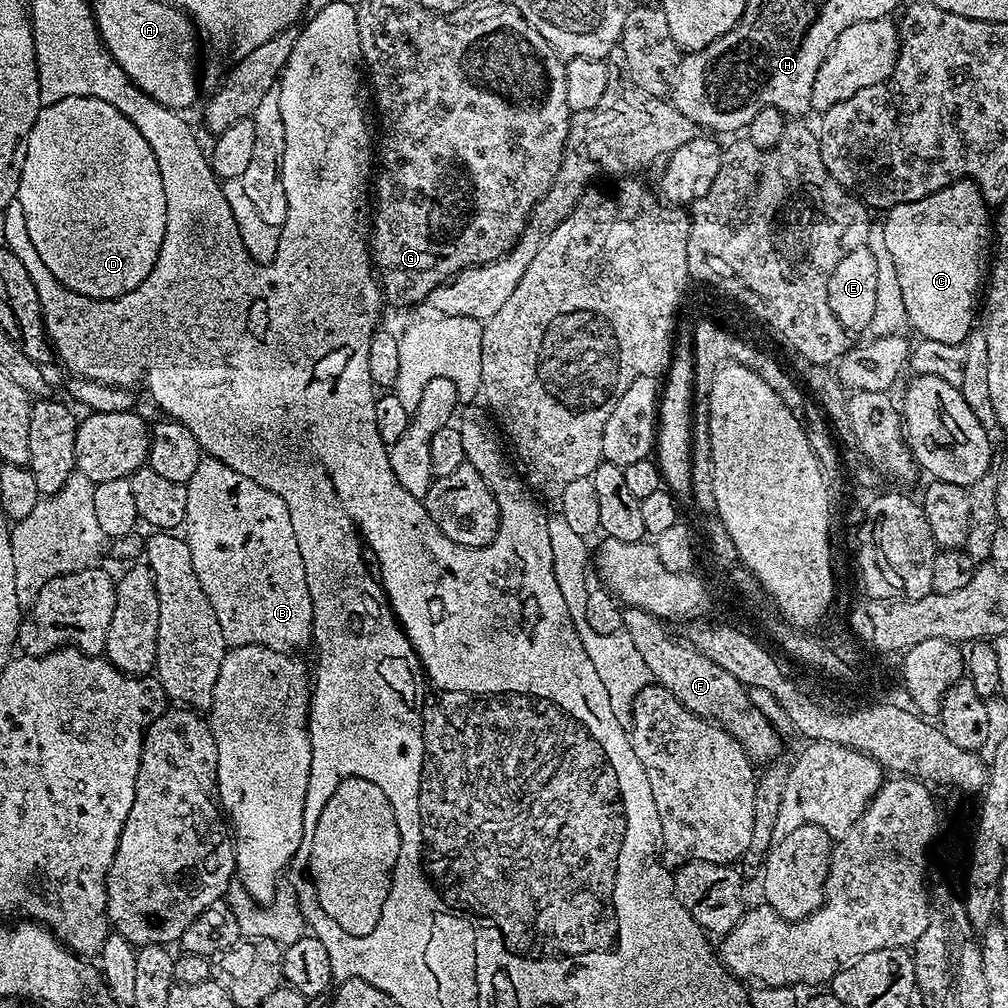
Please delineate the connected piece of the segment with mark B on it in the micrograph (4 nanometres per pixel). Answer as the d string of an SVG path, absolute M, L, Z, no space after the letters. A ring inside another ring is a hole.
M201 455L197 468L186 484L186 518L182 525L184 541L190 546L190 558L194 562L194 574L198 574L198 582L202 582L202 590L206 590L206 598L210 598L210 606L214 606L214 614L218 614L218 626L222 626L222 638L225 645L237 648L247 644L261 644L275 652L295 653L296 648L304 648L313 643L312 639L312 603L310 590L306 586L306 566L302 566L302 553L298 551L298 538L294 538L294 522L290 522L290 510L286 510L286 502L274 494L274 490L266 490L266 486L258 486L254 478L246 478L246 474L238 474L226 462L218 462L218 458Z

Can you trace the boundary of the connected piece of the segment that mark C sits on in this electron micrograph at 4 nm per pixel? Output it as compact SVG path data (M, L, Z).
M954 180L950 186L926 198L896 204L887 209L885 216L888 217L884 220L883 251L894 258L894 270L898 270L898 283L911 331L916 331L915 335L925 340L963 344L974 331L972 319L978 316L978 297L990 268L990 245L994 240L990 205L984 201L984 195L970 180Z

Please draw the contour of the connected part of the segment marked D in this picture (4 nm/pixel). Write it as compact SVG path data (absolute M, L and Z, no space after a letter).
M62 98L62 102L45 104L41 107L38 118L34 122L34 130L30 130L30 138L26 146L26 162L22 162L22 174L18 182L16 198L22 202L22 214L26 214L26 231L30 233L30 242L34 242L34 250L38 250L38 258L46 262L46 270L58 278L64 288L74 290L91 300L116 300L122 294L130 294L154 270L154 262L158 262L158 254L162 250L162 238L166 234L166 190L162 190L162 170L158 170L158 158L154 158L154 150L150 150L150 142L142 138L142 133L121 114L110 102L102 102L102 98Z

